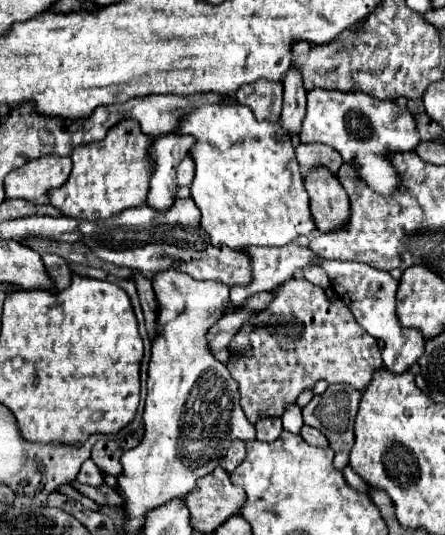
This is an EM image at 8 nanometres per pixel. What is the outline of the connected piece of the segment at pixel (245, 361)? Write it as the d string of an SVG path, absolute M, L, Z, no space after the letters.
M302 277L280 285L276 299L240 329L230 349L236 353L226 359L226 365L240 385L242 409L252 425L262 417L280 417L284 405L294 403L300 391L314 387L318 379L350 383L362 391L372 373L382 367L378 341L354 321L342 299L328 299L324 289Z

